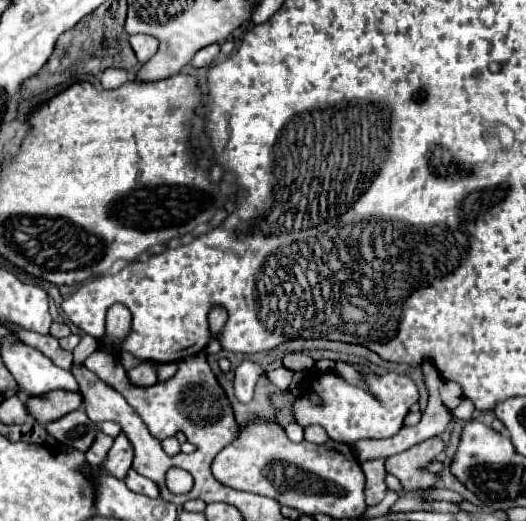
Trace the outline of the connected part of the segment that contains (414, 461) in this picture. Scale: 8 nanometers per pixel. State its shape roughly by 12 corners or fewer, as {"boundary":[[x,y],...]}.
{"boundary":[[440,438],[386,458],[386,472],[402,486],[428,490],[440,486],[422,468],[444,450]]}

